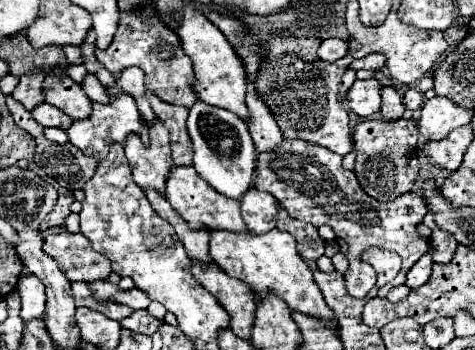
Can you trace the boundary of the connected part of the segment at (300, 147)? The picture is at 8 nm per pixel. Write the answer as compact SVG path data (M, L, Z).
M283 140L279 148L257 156L255 188L273 194L277 202L285 206L291 218L309 222L317 228L321 224L333 228L341 254L349 260L345 282L353 298L365 298L367 292L375 286L375 270L361 260L361 254L371 246L381 246L397 252L403 258L403 266L391 280L391 284L379 288L379 296L387 296L391 288L405 284L409 268L429 250L429 244L415 232L419 218L427 214L427 204L413 192L401 194L391 202L379 202L361 190L355 174L351 170L343 170L341 162L343 158L339 154L317 144L309 144L303 140Z

